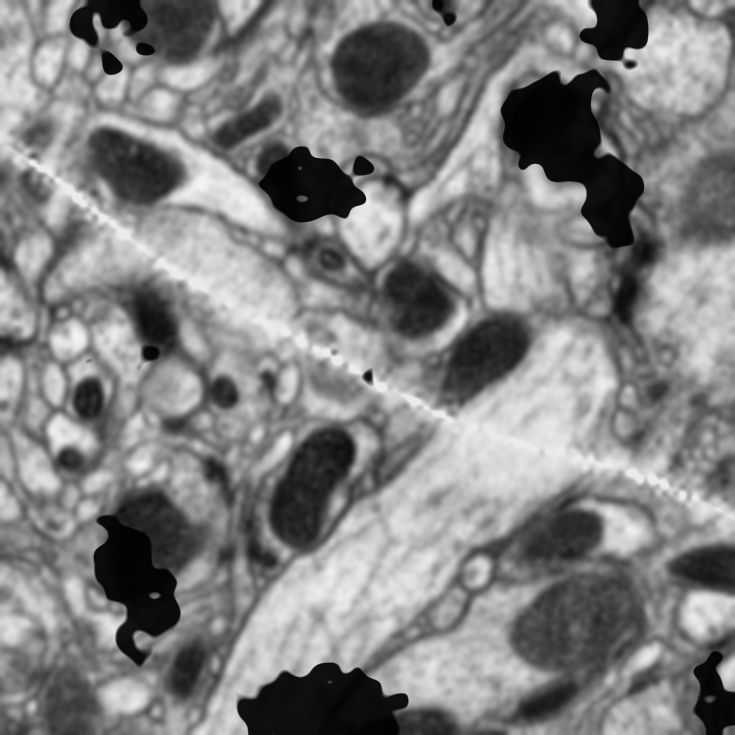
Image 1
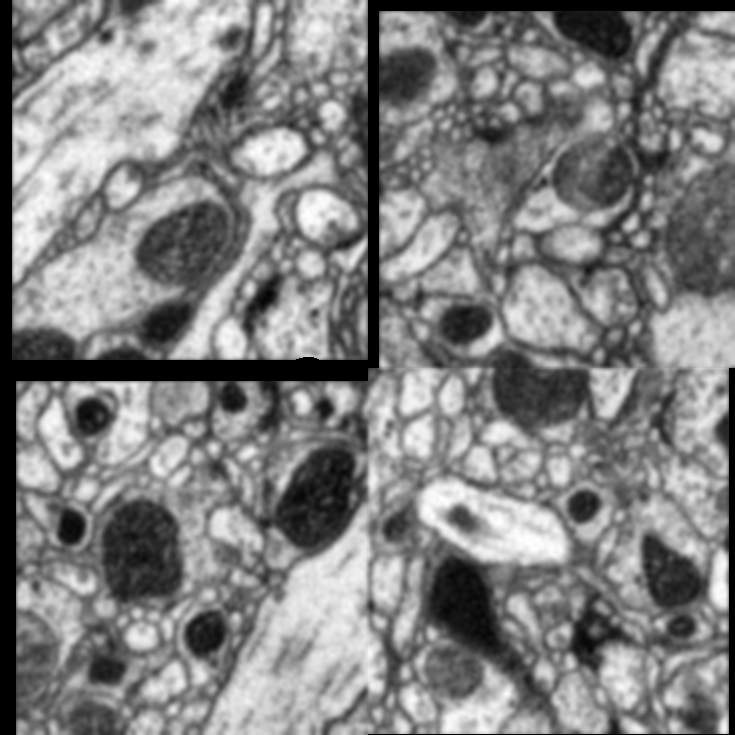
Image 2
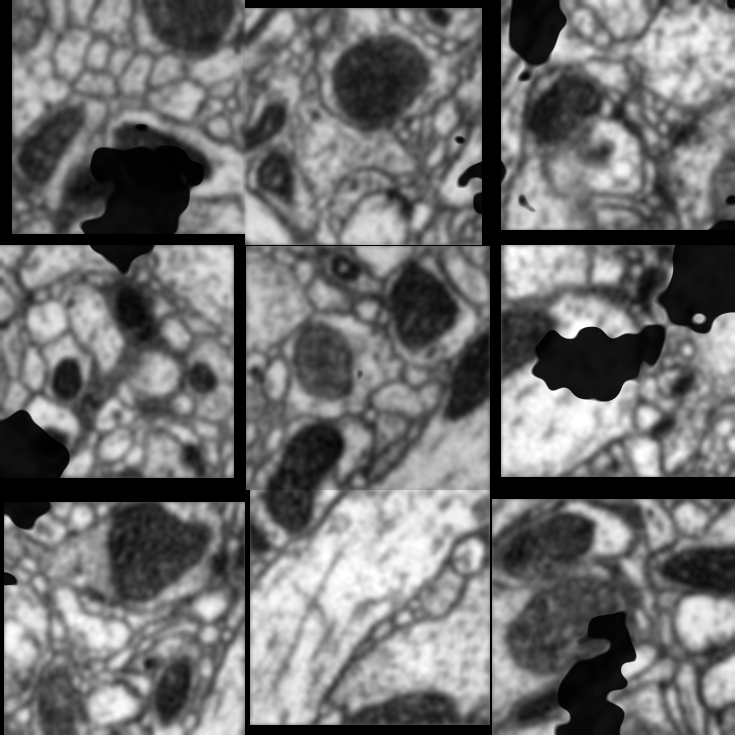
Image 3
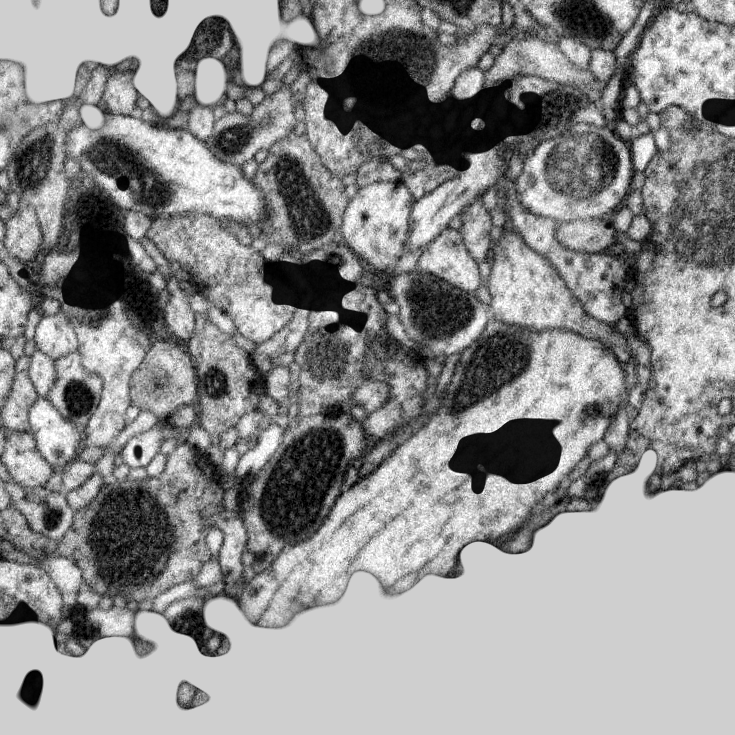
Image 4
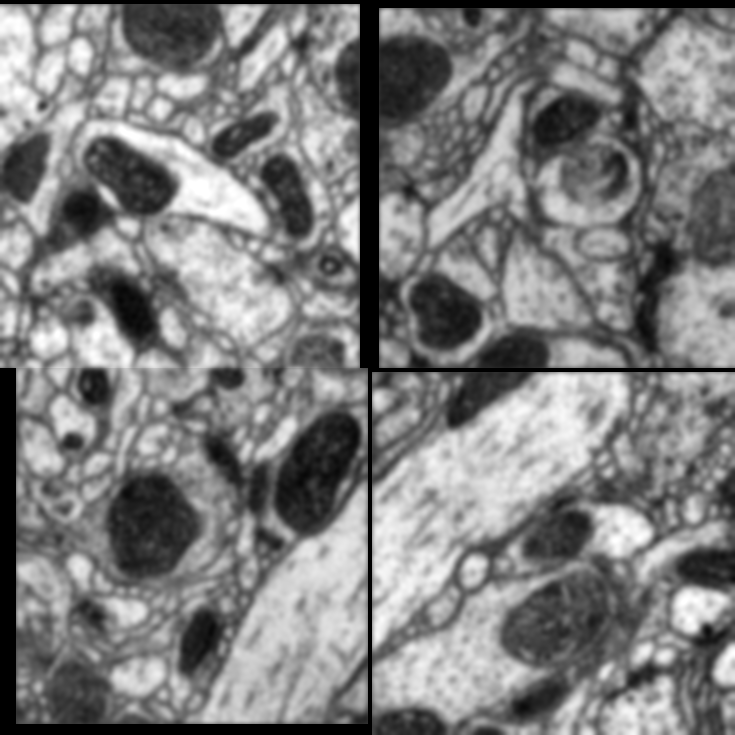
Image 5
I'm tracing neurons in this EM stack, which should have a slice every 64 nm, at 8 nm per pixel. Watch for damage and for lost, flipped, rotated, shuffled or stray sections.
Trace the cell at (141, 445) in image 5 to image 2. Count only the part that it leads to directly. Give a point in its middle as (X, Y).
(173, 453)

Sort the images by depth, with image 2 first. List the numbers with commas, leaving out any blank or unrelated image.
2, 4, 5, 1, 3

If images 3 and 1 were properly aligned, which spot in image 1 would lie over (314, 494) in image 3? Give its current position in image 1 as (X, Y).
(319, 510)

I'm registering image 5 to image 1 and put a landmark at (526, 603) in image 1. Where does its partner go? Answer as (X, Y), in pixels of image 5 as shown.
(520, 602)

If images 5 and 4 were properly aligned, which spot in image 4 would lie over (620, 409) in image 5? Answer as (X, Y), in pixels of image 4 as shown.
(616, 405)

